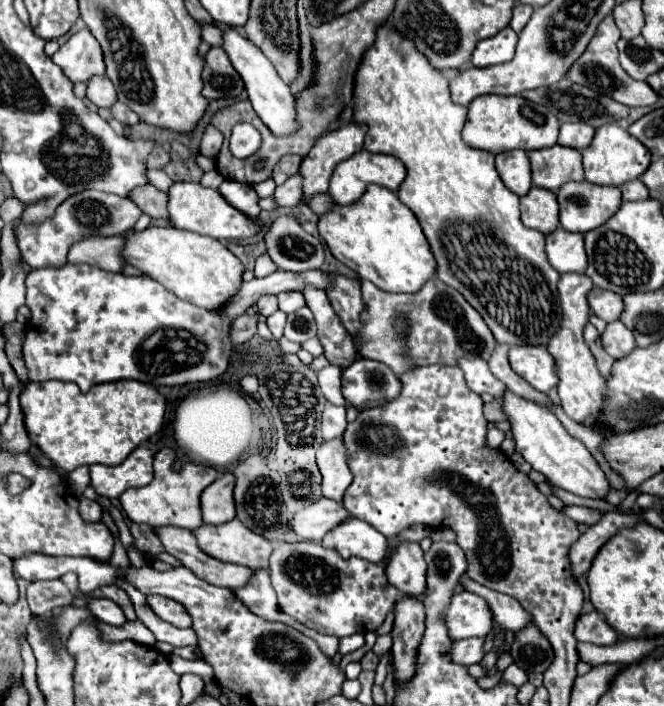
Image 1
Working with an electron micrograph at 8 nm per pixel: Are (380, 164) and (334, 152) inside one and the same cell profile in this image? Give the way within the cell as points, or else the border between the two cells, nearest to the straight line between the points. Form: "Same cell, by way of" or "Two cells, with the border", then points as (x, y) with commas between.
Two cells, with the border (328, 193), (330, 179), (335, 171), (335, 166), (339, 162), (350, 158), (359, 150), (364, 149)

